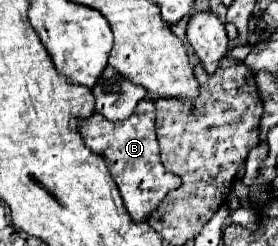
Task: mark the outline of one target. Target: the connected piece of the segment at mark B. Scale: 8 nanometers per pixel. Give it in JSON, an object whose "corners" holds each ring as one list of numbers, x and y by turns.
{"corners":[[143,98,137,104,135,112,127,120,121,120,121,122,105,120,105,116,95,112,89,118,79,122,79,132,83,136,85,146,105,158,105,162,111,170,111,176,125,202,125,208,133,216,133,220,137,220,137,222,147,220,149,212,153,208,157,208,161,204,161,200,181,184,179,176,171,174,159,160,153,100]]}

